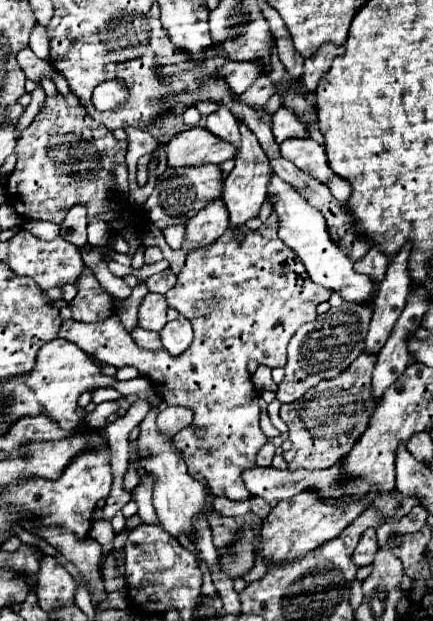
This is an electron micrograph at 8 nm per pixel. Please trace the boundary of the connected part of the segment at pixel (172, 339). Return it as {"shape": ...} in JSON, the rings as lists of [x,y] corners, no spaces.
{"shape":[[[178,317],[160,331],[160,341],[170,355],[182,355],[192,343],[192,325],[188,319]]]}

